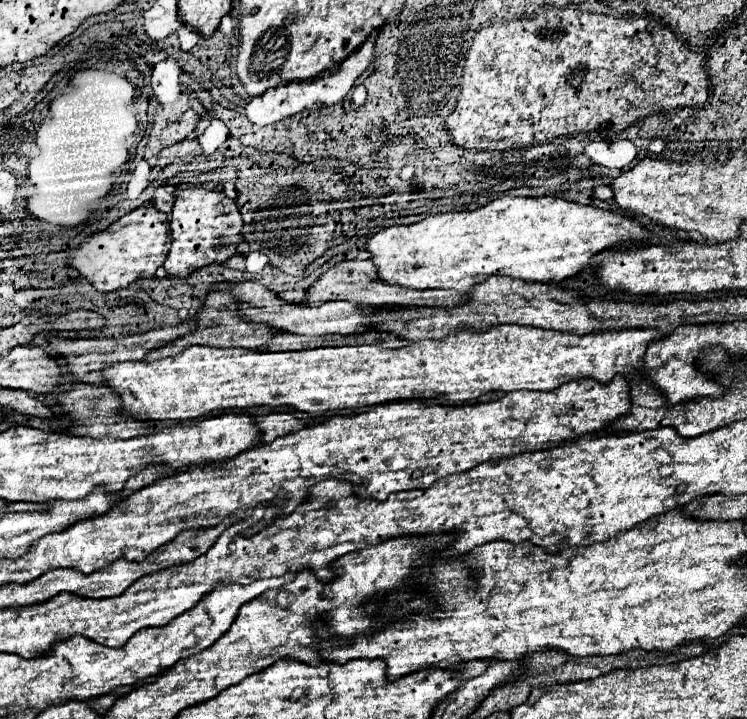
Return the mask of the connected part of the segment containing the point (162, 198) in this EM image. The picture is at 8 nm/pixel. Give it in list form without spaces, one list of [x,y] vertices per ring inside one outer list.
[[[159,186],[155,190],[155,200],[153,200],[153,206],[165,214],[171,212],[173,208],[173,202],[175,202],[175,186]]]

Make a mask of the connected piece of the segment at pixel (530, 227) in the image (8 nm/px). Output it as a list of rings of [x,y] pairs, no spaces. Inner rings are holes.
[[[501,196],[501,198],[493,200],[491,204],[487,204],[483,208],[477,208],[473,212],[471,210],[465,210],[465,212],[433,214],[433,216],[427,216],[423,222],[413,224],[413,226],[391,226],[391,228],[385,228],[379,234],[375,234],[373,238],[369,238],[367,250],[373,254],[371,260],[379,268],[379,280],[385,282],[385,284],[399,284],[399,286],[405,286],[405,288],[419,288],[419,290],[425,290],[425,288],[451,288],[451,290],[467,292],[471,286],[481,284],[489,276],[509,276],[509,278],[517,278],[517,280],[523,280],[523,282],[563,282],[563,280],[573,278],[573,276],[581,274],[583,270],[587,270],[591,256],[595,256],[595,254],[599,254],[603,250],[615,248],[621,242],[629,242],[629,240],[643,242],[643,240],[649,238],[649,234],[651,232],[643,224],[635,222],[633,218],[629,218],[625,214],[617,214],[613,210],[601,210],[601,208],[595,208],[595,206],[583,206],[583,204],[567,202],[563,198],[553,198],[553,196],[543,196],[543,198],[513,198],[513,196]]]

